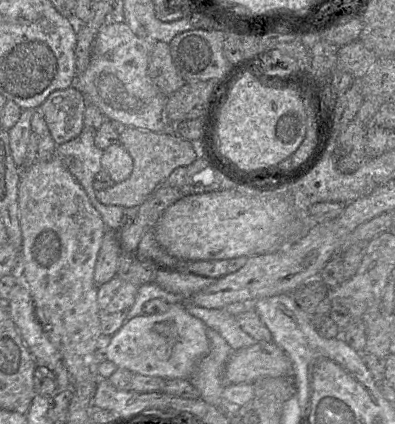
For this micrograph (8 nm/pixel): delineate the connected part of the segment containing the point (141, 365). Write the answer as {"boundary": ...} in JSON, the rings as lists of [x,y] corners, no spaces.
{"boundary":[[[185,303],[170,304],[165,313],[138,315],[110,338],[105,359],[133,374],[160,377],[165,380],[189,379],[198,362],[209,352],[207,327],[185,308]]]}

